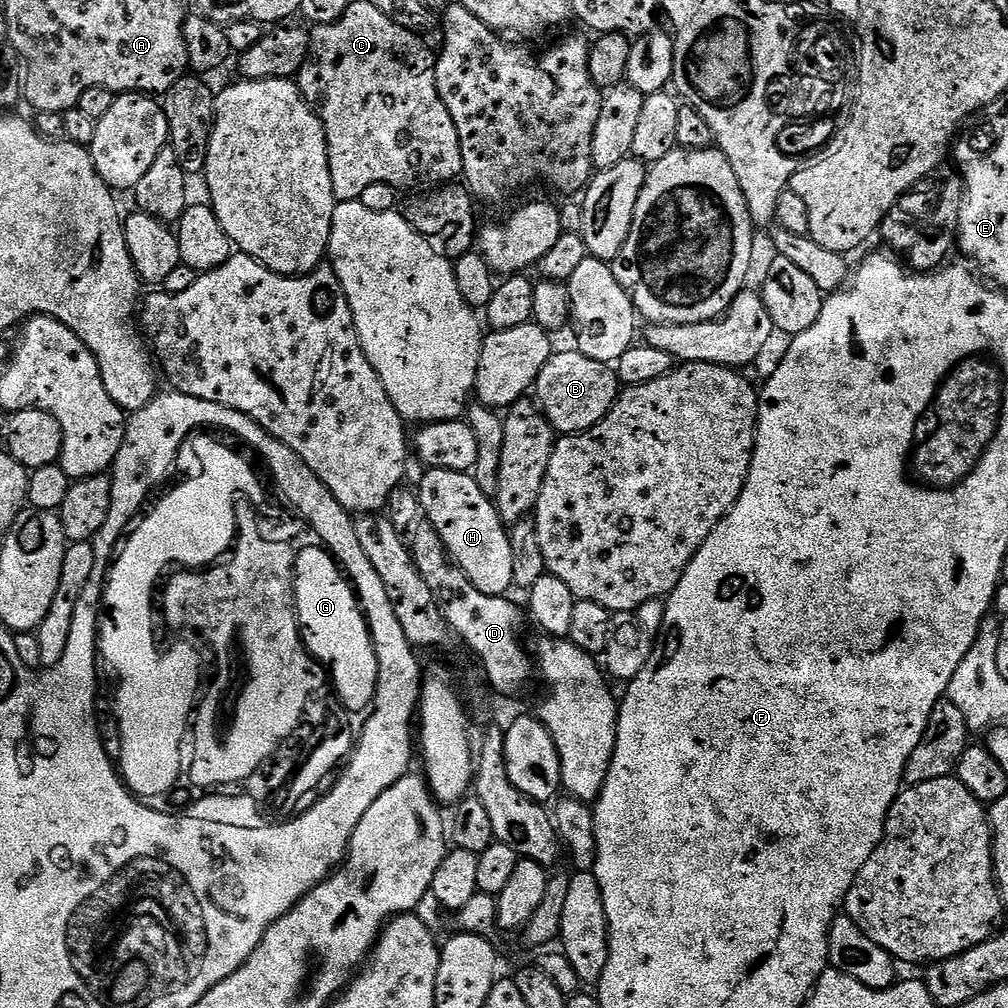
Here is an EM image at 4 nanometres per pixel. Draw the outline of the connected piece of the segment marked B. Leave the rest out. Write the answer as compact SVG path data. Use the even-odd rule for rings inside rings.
M575 350L557 351L548 359L546 366L542 366L542 374L538 374L534 400L557 433L575 434L590 430L603 420L621 391L622 385L609 365L586 358L586 354Z

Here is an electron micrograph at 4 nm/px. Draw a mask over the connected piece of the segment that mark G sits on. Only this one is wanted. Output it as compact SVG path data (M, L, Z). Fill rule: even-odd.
M308 550L300 556L298 566L300 582L295 584L295 598L299 625L305 633L311 632L310 644L326 647L326 662L340 660L342 672L346 672L346 700L352 708L360 708L372 694L376 666L352 596L324 554Z

